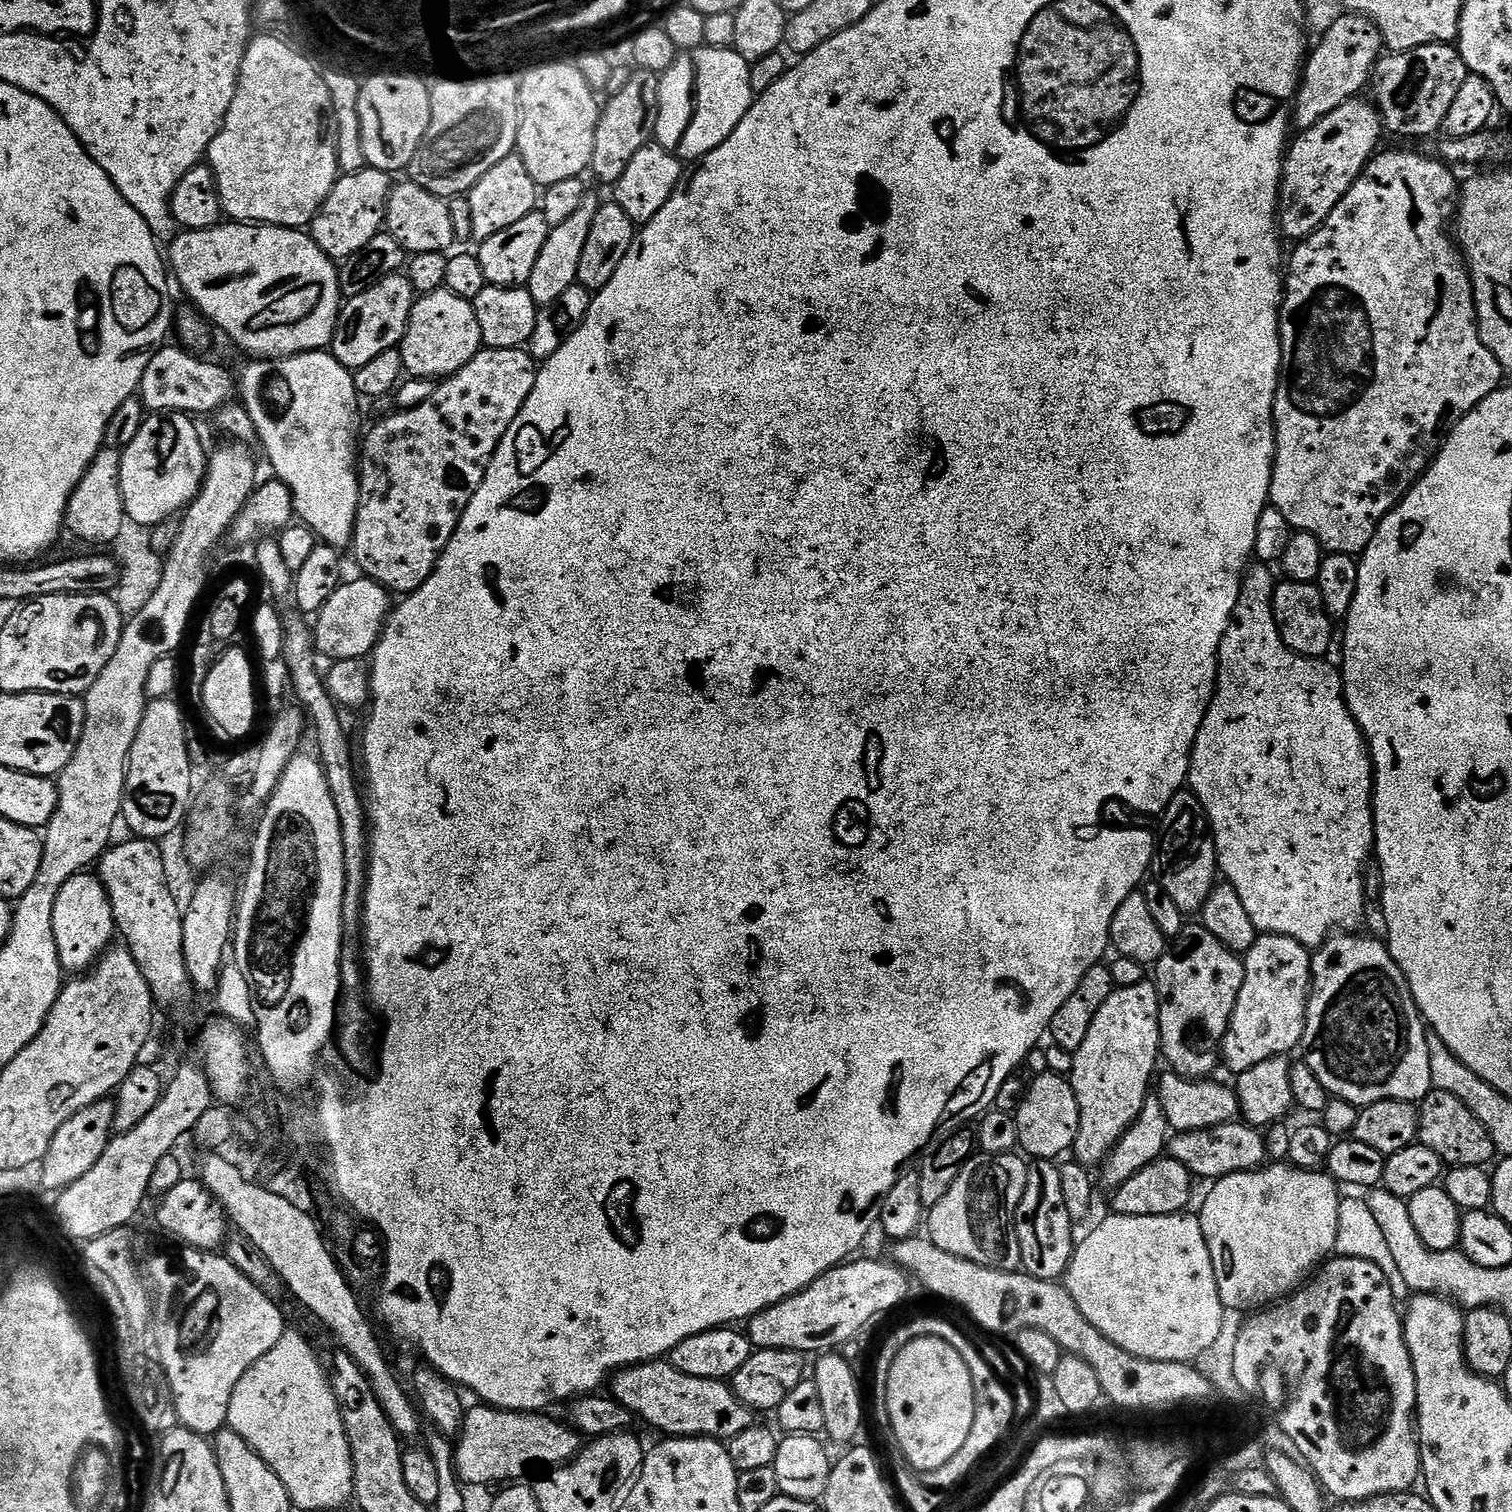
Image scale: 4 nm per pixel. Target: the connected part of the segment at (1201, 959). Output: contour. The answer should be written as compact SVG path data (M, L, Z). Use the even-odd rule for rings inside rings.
M1202 926L1185 927L1175 937L1174 947L1165 952L1159 964L1155 965L1154 983L1160 999L1160 1051L1163 1059L1168 1059L1167 1067L1180 1076L1189 1078L1208 1078L1218 1064L1218 1049L1221 1047L1224 1033L1236 1005L1236 995L1244 981L1244 962L1237 953L1230 951L1210 930Z

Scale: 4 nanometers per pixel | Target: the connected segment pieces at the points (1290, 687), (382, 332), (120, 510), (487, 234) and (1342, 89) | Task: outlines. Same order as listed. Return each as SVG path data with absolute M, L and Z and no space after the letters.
M1252 566L1245 571L1244 579L1240 581L1240 593L1238 594L1238 606L1234 606L1234 614L1230 626L1220 643L1220 659L1218 661L1218 671L1216 673L1216 693L1212 695L1212 701L1208 707L1206 718L1198 730L1198 738L1192 747L1192 761L1188 767L1187 787L1202 802L1202 806L1208 815L1208 824L1212 827L1212 837L1216 843L1216 862L1223 879L1232 885L1232 888L1242 898L1242 906L1246 906L1246 914L1250 914L1250 922L1254 922L1257 933L1270 936L1289 936L1294 938L1303 948L1315 950L1333 935L1335 928L1344 928L1347 924L1356 924L1364 916L1364 880L1360 875L1364 872L1364 863L1368 856L1373 855L1376 847L1376 831L1374 830L1374 818L1372 817L1372 755L1368 753L1368 742L1364 735L1360 733L1360 728L1356 725L1356 719L1350 714L1348 703L1344 700L1344 682L1339 671L1336 672L1330 665L1324 664L1323 659L1309 658L1307 656L1296 656L1284 645L1280 637L1278 626L1274 622L1272 613L1272 595L1278 583L1277 577L1272 577L1273 569L1268 566Z
M388 275L362 294L349 297L341 307L330 351L342 366L355 372L386 350L397 347L408 329L409 316L416 301L416 293L407 275Z
M101 448L68 500L67 531L72 531L78 539L88 544L108 544L119 538L120 531L126 525L124 499L120 489L121 455L119 448Z
M518 154L502 158L502 162L490 166L482 178L478 178L471 192L467 193L470 202L470 219L472 223L472 240L482 242L486 238L494 238L501 230L514 226L526 214L537 211L538 185L530 178L530 170L526 170L526 162Z
M1355 14L1340 15L1334 26L1316 41L1316 49L1307 53L1300 87L1296 89L1296 98L1290 108L1291 123L1295 127L1297 124L1300 132L1322 122L1322 118L1338 110L1338 106L1357 99L1363 93L1360 91L1369 87L1372 71L1385 51L1378 26L1374 26L1374 22L1365 16Z

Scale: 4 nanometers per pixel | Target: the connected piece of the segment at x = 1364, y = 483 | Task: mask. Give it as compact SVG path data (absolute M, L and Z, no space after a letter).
M1381 151L1369 160L1368 165L1364 168L1363 174L1357 178L1354 186L1350 186L1350 190L1342 198L1342 202L1338 202L1338 206L1334 206L1334 210L1330 210L1326 222L1322 222L1322 226L1314 235L1307 236L1306 239L1299 241L1293 247L1296 249L1292 252L1292 261L1289 264L1287 261L1286 279L1284 281L1284 303L1280 306L1280 345L1282 346L1280 385L1276 388L1276 405L1274 406L1274 414L1272 415L1273 420L1276 421L1276 460L1272 463L1271 507L1277 508L1280 511L1282 518L1286 518L1286 522L1293 530L1305 532L1306 534L1314 534L1314 538L1318 538L1320 545L1329 553L1341 552L1347 556L1354 557L1359 557L1364 553L1366 546L1370 542L1370 538L1374 538L1374 534L1378 530L1382 518L1386 518L1386 514L1392 511L1404 499L1405 494L1412 489L1413 484L1428 471L1428 465L1435 460L1436 453L1440 450L1440 445L1446 439L1446 434L1456 427L1457 422L1465 414L1470 410L1474 410L1489 394L1501 387L1503 380L1500 379L1505 379L1506 376L1504 369L1501 368L1498 362L1498 358L1494 358L1494 354L1490 354L1490 350L1484 345L1480 337L1480 326L1476 319L1476 299L1472 297L1472 277L1468 274L1459 247L1457 247L1453 237L1450 235L1450 225L1453 223L1458 211L1458 184L1456 188L1456 176L1452 173L1455 171L1440 158L1431 160L1430 157L1419 156L1416 152L1383 152Z

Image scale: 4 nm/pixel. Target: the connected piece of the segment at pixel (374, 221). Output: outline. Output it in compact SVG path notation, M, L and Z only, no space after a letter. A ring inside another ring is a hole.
M365 166L360 172L341 175L320 207L320 213L312 219L310 235L313 242L336 262L358 254L370 238L381 235L385 227L384 212L388 209L388 196L393 187L393 177L377 168Z

